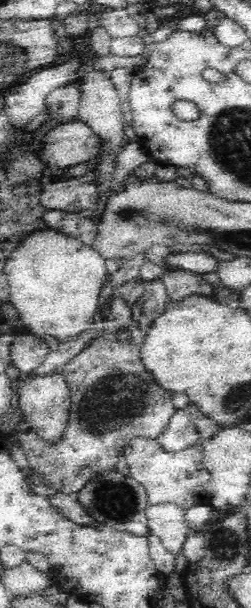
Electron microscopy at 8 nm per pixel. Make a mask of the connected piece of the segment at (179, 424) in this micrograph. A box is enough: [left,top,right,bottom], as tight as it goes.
[154,409,201,454]

